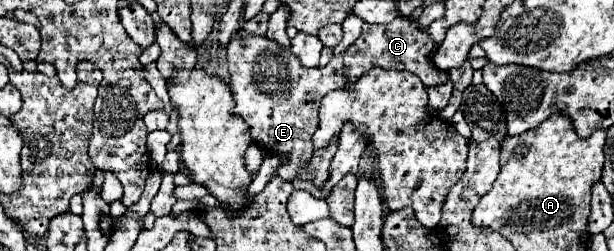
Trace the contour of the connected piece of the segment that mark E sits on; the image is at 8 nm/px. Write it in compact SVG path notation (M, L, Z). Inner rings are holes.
M237 31L229 45L227 45L227 65L231 73L231 93L235 99L235 109L233 113L241 115L245 123L249 125L253 143L259 145L259 149L265 155L277 155L281 159L277 175L285 181L293 181L297 177L297 171L311 159L313 153L313 143L311 137L317 129L319 121L319 101L335 89L343 89L347 85L347 75L345 75L345 65L343 65L345 51L339 55L333 55L329 65L325 67L305 67L301 61L291 53L289 47L279 45L277 41L263 37L263 35L243 35L243 31Z

